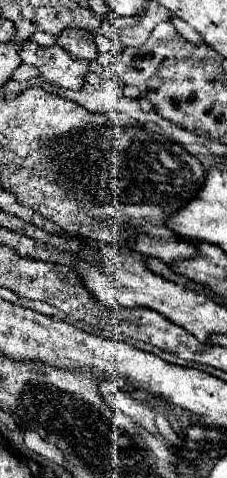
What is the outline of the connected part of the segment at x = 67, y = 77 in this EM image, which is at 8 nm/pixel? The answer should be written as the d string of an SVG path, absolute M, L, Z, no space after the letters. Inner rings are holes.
M25 42L19 50L19 56L23 64L37 66L41 76L55 86L69 88L69 90L81 90L85 84L85 76L89 74L89 60L71 58L63 48L49 46L41 48L35 42Z

